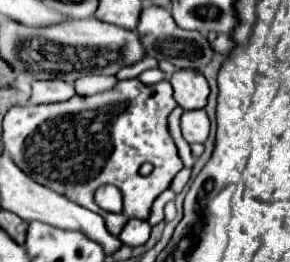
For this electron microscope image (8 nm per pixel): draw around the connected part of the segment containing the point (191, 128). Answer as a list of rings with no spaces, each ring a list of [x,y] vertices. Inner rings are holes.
[[[197,110],[197,112],[185,112],[181,118],[181,130],[183,136],[189,144],[193,142],[205,142],[209,138],[209,130],[211,130],[211,122],[205,110]]]

